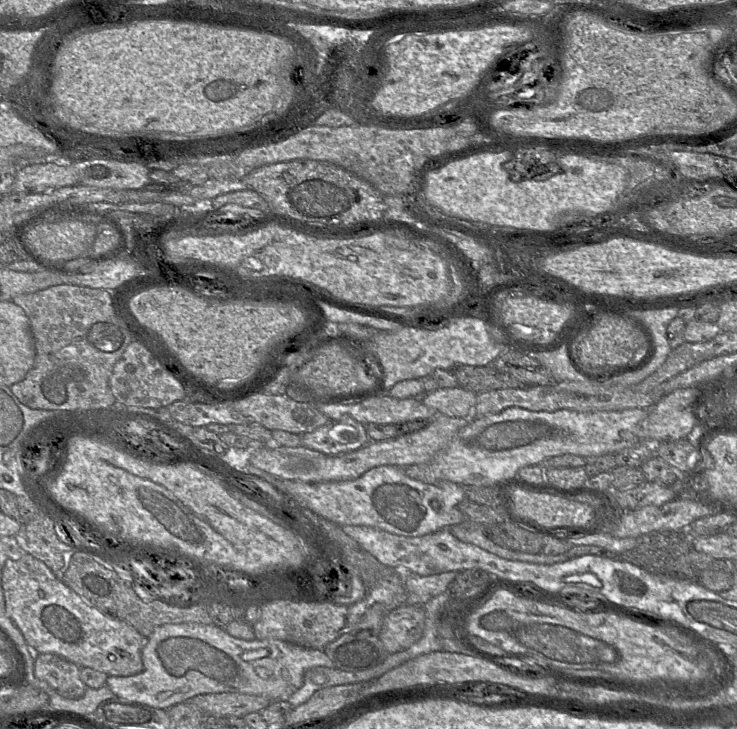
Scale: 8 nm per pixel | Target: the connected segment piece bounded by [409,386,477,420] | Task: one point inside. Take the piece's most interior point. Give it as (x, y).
(454, 402)

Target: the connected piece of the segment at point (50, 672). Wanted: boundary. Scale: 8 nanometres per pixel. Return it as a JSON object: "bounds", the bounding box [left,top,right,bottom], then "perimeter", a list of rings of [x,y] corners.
{"bounds":[34,653,86,699],"perimeter":[[[49,653],[39,654],[34,662],[35,677],[67,699],[79,699],[86,692],[80,669],[76,664]]]}

